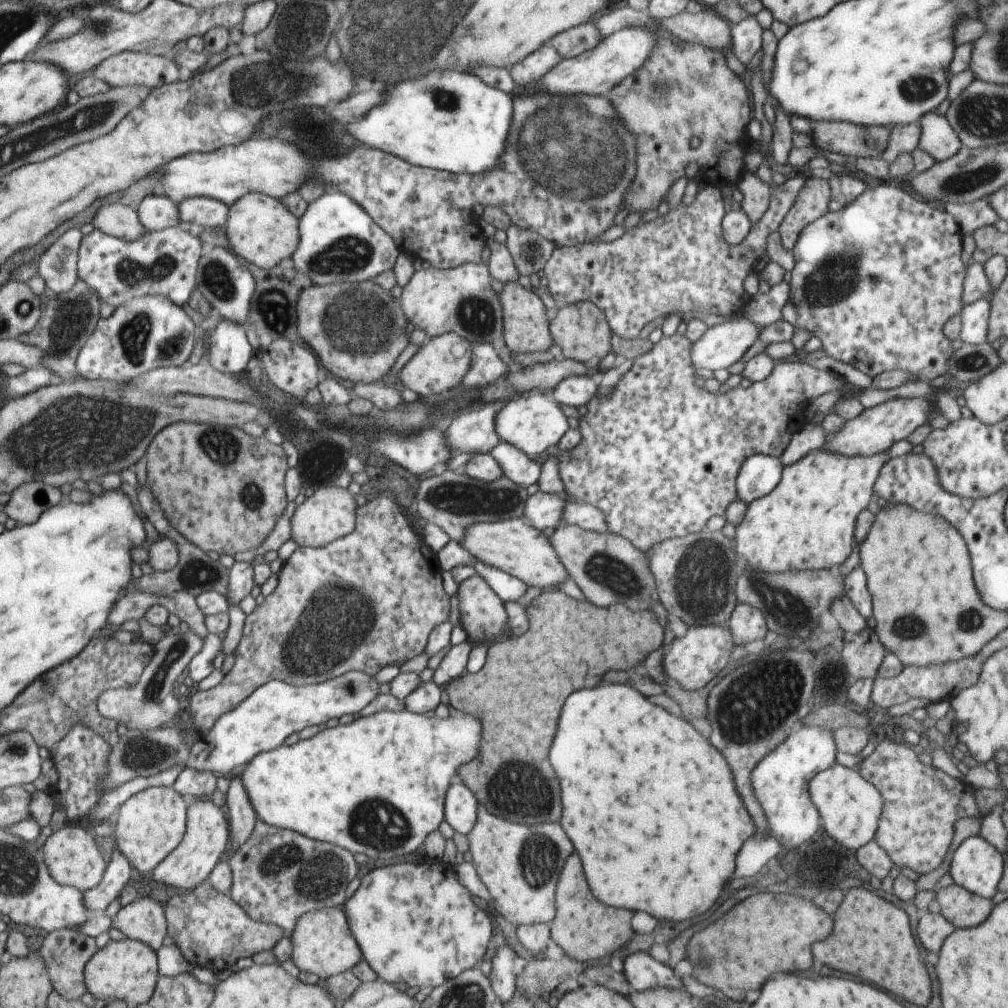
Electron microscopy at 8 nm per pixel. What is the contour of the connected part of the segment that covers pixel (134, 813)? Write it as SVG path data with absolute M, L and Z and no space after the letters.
M173 787L146 788L129 797L113 821L113 840L118 850L142 875L152 873L185 836L186 802Z

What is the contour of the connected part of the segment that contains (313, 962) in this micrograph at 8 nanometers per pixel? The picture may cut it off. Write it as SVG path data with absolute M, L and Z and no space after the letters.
M327 907L302 914L290 934L290 940L294 964L300 971L313 972L319 976L321 982L326 982L328 977L350 971L363 957L350 931L344 911L338 907Z

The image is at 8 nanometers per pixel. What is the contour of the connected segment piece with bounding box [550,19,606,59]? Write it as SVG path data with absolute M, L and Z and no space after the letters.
M591 19L585 24L574 26L569 30L556 34L550 44L558 52L561 59L570 59L588 50L594 50L600 46L600 42L606 40L596 27L596 19Z

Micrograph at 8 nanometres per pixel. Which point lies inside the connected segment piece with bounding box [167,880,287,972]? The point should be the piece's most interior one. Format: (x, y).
(211, 930)

